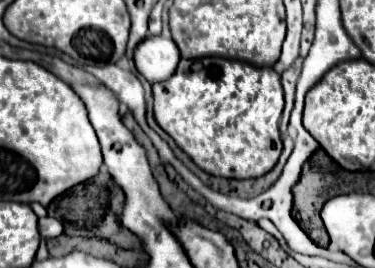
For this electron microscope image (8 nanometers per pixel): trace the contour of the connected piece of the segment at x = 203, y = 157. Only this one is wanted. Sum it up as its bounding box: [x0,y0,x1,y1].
[153,58,283,178]

